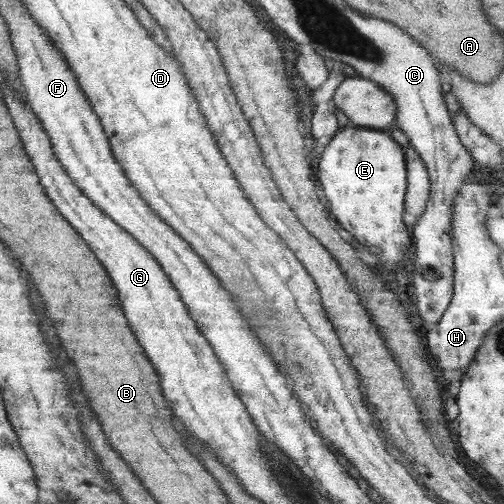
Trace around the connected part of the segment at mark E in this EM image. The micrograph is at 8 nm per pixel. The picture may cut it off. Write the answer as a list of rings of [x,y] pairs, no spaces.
[[[348,126],[340,130],[329,143],[323,156],[316,158],[316,179],[323,184],[321,190],[331,212],[342,228],[349,231],[357,242],[365,246],[380,248],[378,267],[386,278],[391,278],[393,267],[407,256],[409,248],[414,245],[414,237],[403,222],[405,214],[405,194],[408,191],[408,168],[406,151],[385,130],[367,127]]]

